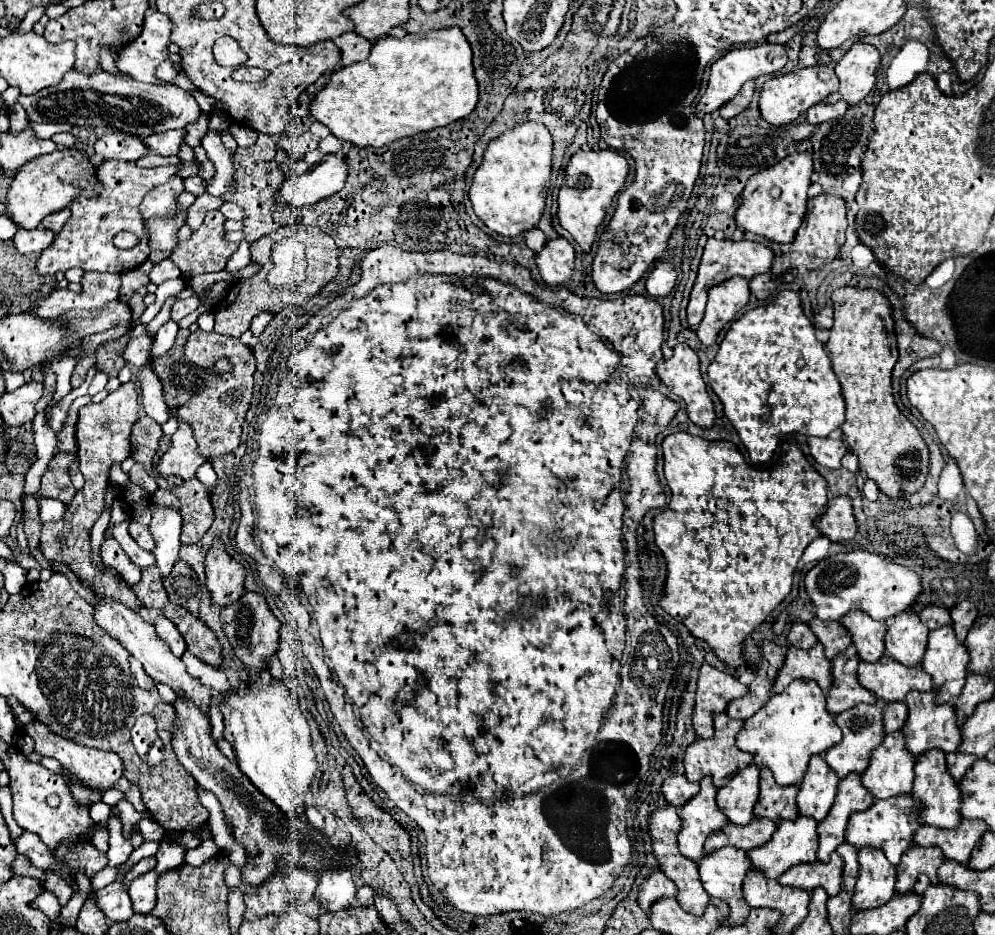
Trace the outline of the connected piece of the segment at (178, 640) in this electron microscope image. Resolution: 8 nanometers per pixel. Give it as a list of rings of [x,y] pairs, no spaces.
[[[159,615],[159,617],[155,619],[153,627],[155,627],[157,637],[169,645],[169,649],[171,649],[171,653],[173,653],[175,657],[181,657],[181,655],[185,653],[185,641],[183,641],[183,637],[177,633],[177,627],[173,627],[173,623],[171,623],[167,617],[161,617],[161,615]]]

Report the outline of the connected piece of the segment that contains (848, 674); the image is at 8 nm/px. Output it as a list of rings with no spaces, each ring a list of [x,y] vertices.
[[[851,647],[843,649],[835,659],[831,659],[831,673],[833,683],[827,693],[827,711],[831,715],[841,713],[843,709],[851,709],[859,703],[875,703],[877,699],[867,689],[857,685],[857,665],[859,665],[857,651]]]

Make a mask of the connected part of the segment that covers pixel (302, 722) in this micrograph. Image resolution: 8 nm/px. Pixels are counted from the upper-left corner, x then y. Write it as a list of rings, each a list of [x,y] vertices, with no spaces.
[[[249,679],[247,693],[233,691],[225,695],[221,713],[225,721],[223,739],[231,743],[243,775],[247,775],[269,801],[285,811],[287,817],[301,819],[305,815],[305,793],[317,771],[317,759],[311,749],[307,719],[285,683]]]

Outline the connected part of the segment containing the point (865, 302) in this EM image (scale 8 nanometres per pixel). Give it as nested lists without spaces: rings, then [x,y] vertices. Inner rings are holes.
[[[841,287],[833,295],[833,327],[825,349],[831,355],[833,371],[841,383],[847,405],[847,419],[841,425],[843,441],[857,455],[859,469],[873,479],[881,493],[891,499],[907,499],[927,479],[929,449],[905,415],[895,405],[891,371],[897,361],[897,337],[893,333],[891,305],[875,289]]]

